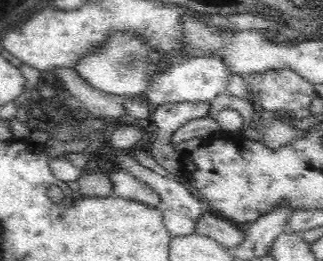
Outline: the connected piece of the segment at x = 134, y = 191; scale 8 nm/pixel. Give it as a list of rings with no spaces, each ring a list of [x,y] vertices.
[[[123,170],[108,172],[109,179],[113,182],[113,193],[117,197],[135,200],[149,204],[151,207],[160,205],[161,196],[149,184]]]

